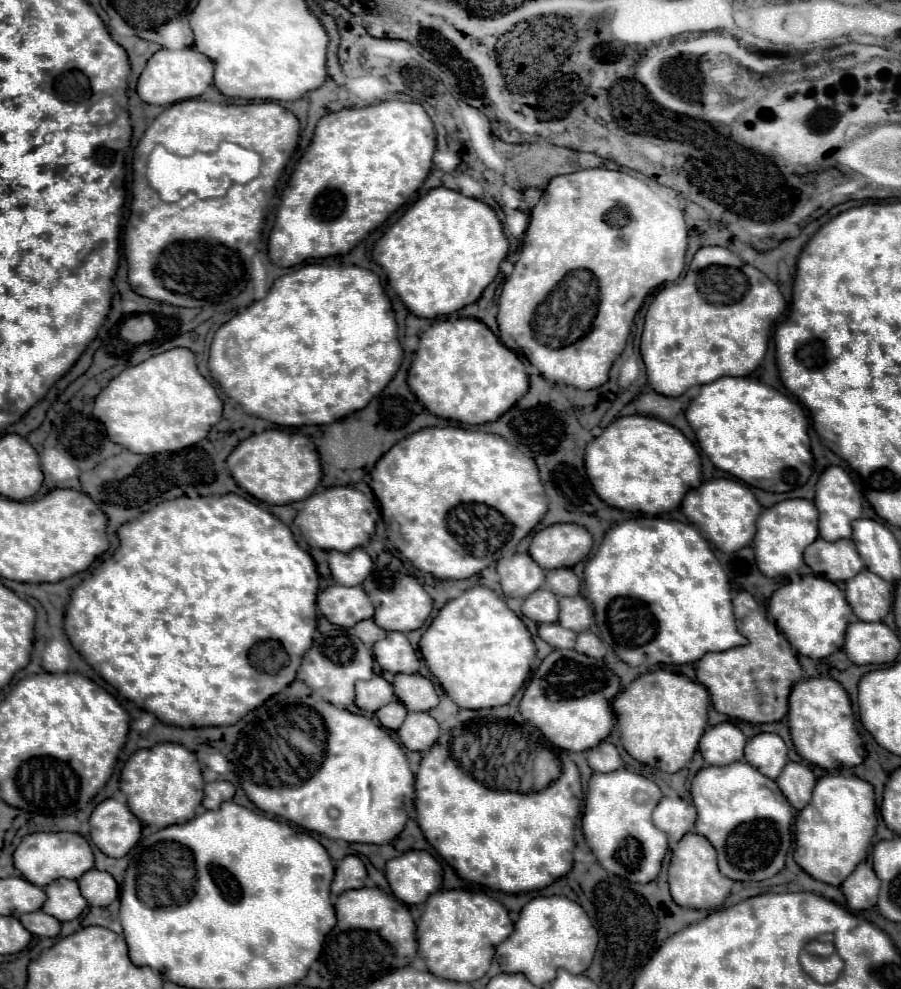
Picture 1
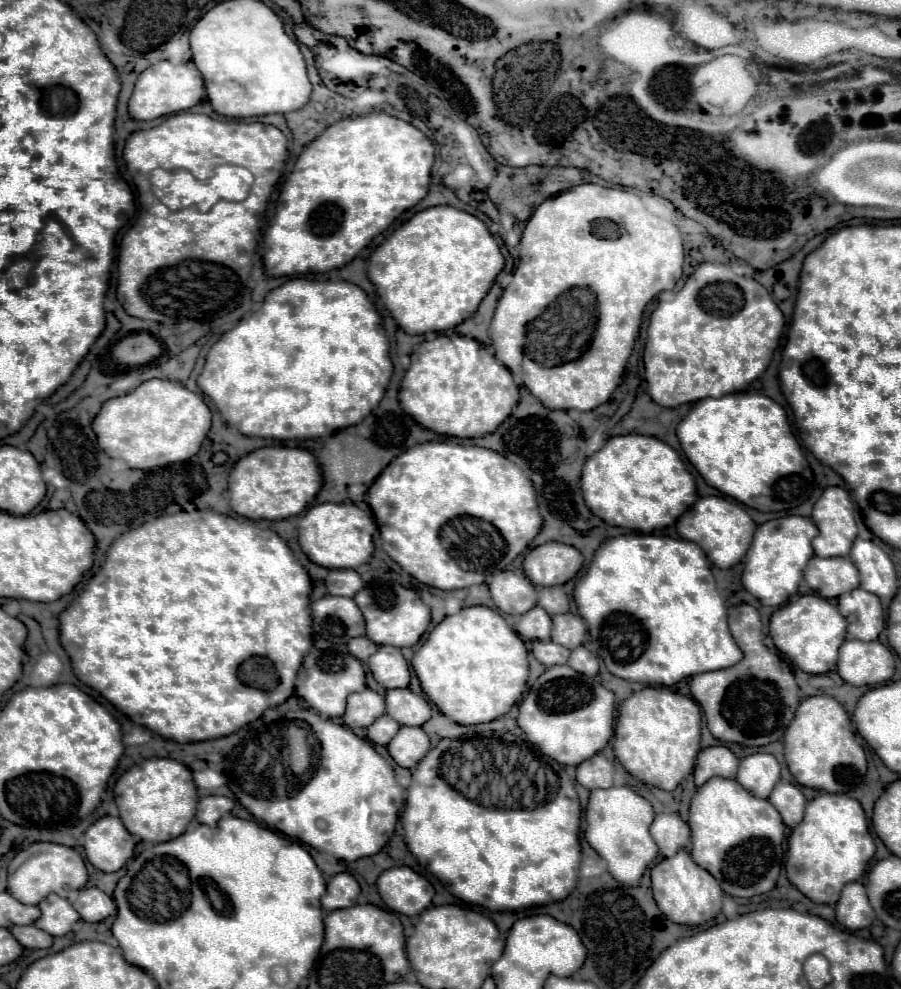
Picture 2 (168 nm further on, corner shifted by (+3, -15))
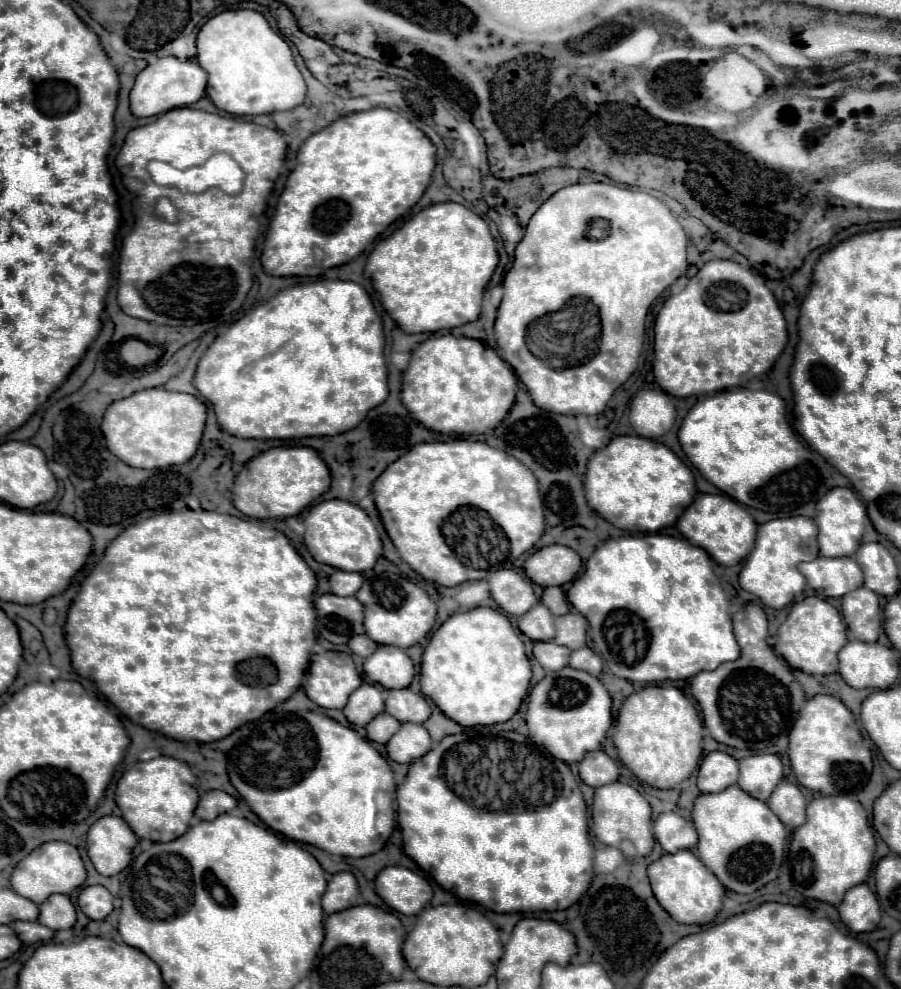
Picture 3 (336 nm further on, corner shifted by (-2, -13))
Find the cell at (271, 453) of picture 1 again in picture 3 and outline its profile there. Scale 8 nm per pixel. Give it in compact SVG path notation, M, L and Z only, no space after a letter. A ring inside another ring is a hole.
M277 446L249 460L235 478L231 490L233 504L245 516L259 520L289 518L303 512L331 484L329 468L313 448L307 446Z

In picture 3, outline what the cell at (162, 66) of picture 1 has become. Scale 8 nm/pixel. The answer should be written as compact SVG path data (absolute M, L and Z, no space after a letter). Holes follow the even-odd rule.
M175 56L159 58L155 64L149 64L137 74L135 86L131 90L131 112L137 118L149 118L165 114L167 110L191 106L205 96L207 72L197 64L197 60L179 60Z

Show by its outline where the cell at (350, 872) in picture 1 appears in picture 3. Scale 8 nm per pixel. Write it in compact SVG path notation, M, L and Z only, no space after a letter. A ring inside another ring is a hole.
M351 872L333 874L333 878L327 886L327 892L323 894L323 900L321 900L323 910L325 910L325 914L347 910L357 904L357 896L359 896L359 886Z

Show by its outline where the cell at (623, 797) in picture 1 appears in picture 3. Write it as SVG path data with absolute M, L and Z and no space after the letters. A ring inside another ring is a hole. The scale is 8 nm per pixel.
M613 782L595 790L595 802L591 808L593 832L601 844L623 848L631 844L637 850L637 856L647 856L653 850L655 838L651 832L651 806L649 802L629 784Z

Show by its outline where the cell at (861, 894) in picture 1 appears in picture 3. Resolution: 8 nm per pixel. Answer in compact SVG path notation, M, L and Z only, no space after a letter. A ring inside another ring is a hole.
M859 884L847 890L839 904L839 916L851 932L871 932L881 920L881 908L869 886Z

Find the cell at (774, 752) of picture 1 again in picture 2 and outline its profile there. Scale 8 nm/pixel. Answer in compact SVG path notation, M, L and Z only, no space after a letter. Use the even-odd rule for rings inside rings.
M772 754L746 756L740 760L736 780L754 796L768 798L772 788L780 782L780 764Z

